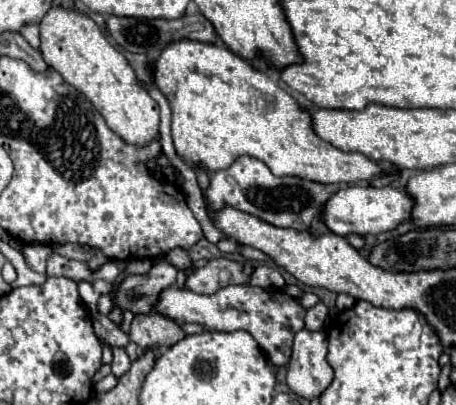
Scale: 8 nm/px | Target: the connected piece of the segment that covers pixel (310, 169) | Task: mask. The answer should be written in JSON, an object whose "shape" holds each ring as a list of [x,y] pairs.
{"shape":[[[181,39],[177,43],[169,43],[161,51],[161,55],[151,63],[151,75],[155,87],[169,99],[173,111],[173,143],[177,155],[191,167],[191,169],[205,169],[205,171],[219,171],[229,167],[237,157],[249,155],[267,163],[273,175],[295,175],[301,179],[325,183],[325,185],[339,185],[339,183],[357,183],[369,181],[381,173],[379,165],[367,159],[361,153],[347,153],[331,143],[319,139],[311,129],[309,115],[301,109],[301,105],[279,85],[275,83],[265,71],[255,69],[245,59],[231,53],[227,47],[217,47],[211,43],[189,41]]]}

